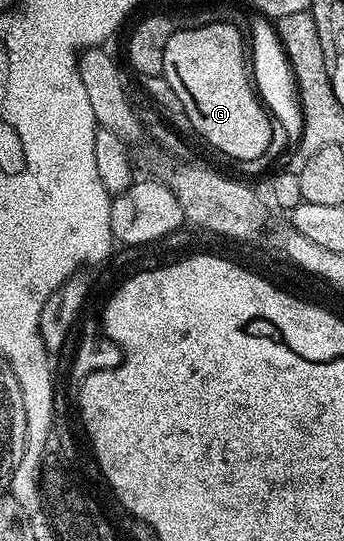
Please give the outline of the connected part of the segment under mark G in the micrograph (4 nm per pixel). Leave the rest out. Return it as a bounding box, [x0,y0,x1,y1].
[163,23,274,162]

